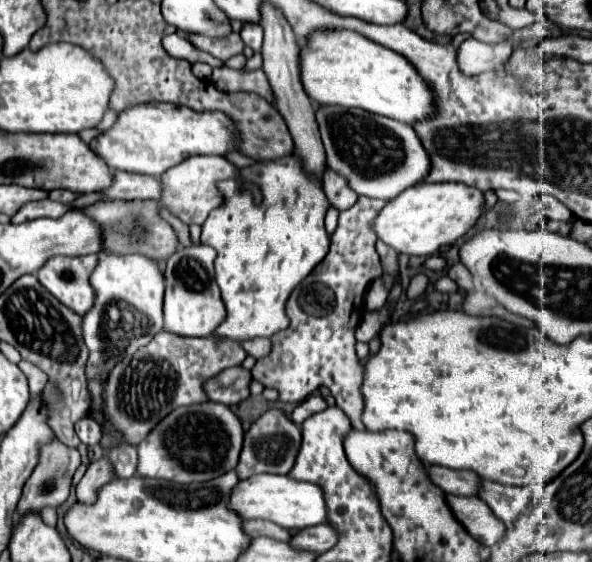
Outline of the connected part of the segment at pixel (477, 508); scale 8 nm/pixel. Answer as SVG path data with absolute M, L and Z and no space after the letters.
M446 496L454 516L464 524L464 528L484 546L494 546L498 544L504 534L506 526L502 520L494 516L494 512L482 502L478 496L474 498L464 498L464 496Z

